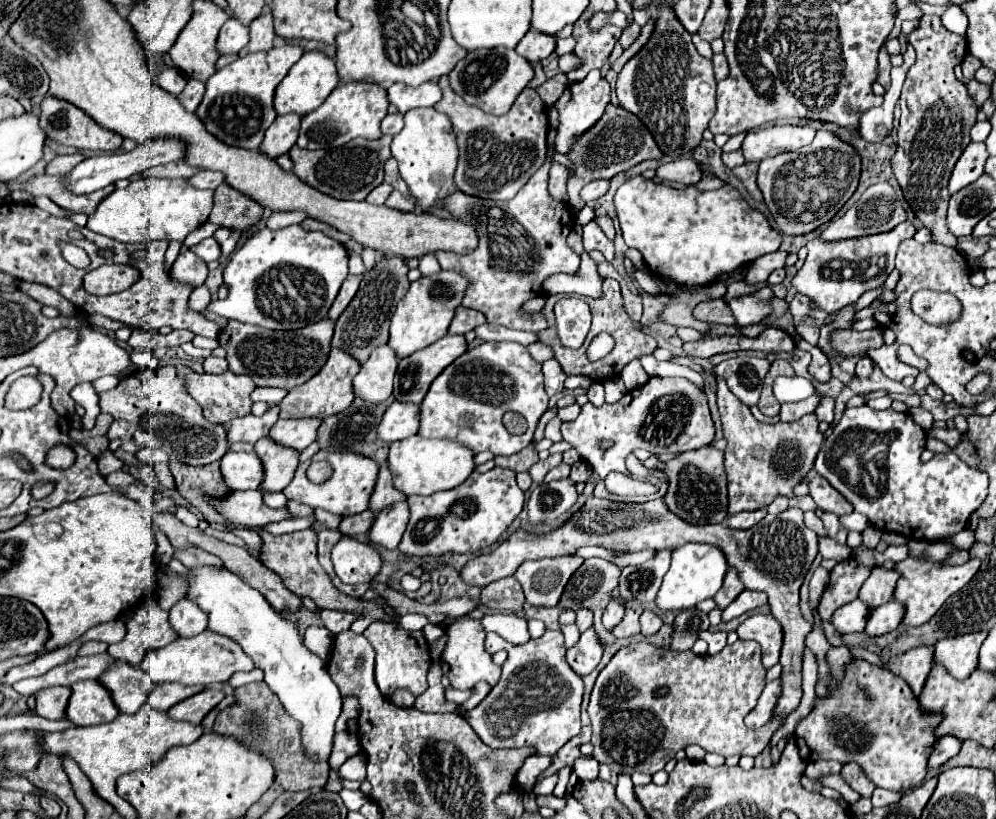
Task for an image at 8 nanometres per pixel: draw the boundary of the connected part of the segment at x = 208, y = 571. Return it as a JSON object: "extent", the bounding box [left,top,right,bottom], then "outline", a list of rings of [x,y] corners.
{"extent":[168,559,342,761],"outline":[[[172,559],[168,567],[188,577],[188,597],[208,615],[208,629],[234,639],[244,653],[264,671],[264,681],[278,695],[286,711],[302,723],[302,745],[314,761],[328,761],[332,751],[334,723],[342,711],[342,695],[336,683],[328,675],[328,665],[316,657],[298,633],[298,625],[288,617],[274,611],[268,601],[252,587],[248,587],[238,575],[228,569],[198,567],[188,571],[178,559]]]}

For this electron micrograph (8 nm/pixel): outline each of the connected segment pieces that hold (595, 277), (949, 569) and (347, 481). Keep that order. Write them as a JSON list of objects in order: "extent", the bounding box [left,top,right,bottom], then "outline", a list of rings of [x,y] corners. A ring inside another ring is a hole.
[{"extent":[544,251,604,297],"outline":[[[584,251],[582,265],[576,275],[552,275],[544,281],[544,293],[570,293],[570,295],[586,295],[586,297],[600,297],[602,295],[602,283],[604,277],[598,273],[596,261]]]},{"extent":[894,557,980,625],"outline":[[[908,557],[900,563],[896,563],[896,571],[902,573],[902,577],[898,579],[896,591],[894,591],[894,599],[898,599],[900,603],[906,605],[906,615],[904,615],[904,625],[922,625],[926,623],[942,605],[944,601],[954,595],[956,591],[960,591],[978,571],[980,567],[980,559],[968,559],[964,565],[940,565],[940,563],[932,563],[932,561],[924,561],[920,557]]]},{"extent":[284,451,378,517],"outline":[[[320,451],[312,459],[308,459],[308,461],[298,465],[292,483],[284,489],[284,495],[288,499],[300,501],[304,505],[310,505],[312,509],[320,507],[320,509],[326,509],[330,513],[346,517],[346,515],[356,515],[356,513],[364,511],[364,509],[368,509],[368,497],[372,495],[372,489],[376,485],[376,477],[378,477],[378,465],[376,465],[376,461],[372,461],[368,457],[360,457],[360,455],[354,455],[354,453]],[[314,461],[328,461],[332,465],[332,469],[334,469],[332,479],[328,479],[322,485],[312,485],[308,481],[308,477],[306,477],[306,469]]]}]

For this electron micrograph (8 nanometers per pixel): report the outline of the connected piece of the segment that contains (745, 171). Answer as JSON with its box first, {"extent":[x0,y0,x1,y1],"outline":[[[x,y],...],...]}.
{"extent":[732,163,762,199],"outline":[[[744,163],[744,165],[734,168],[732,171],[735,176],[744,183],[744,187],[748,189],[748,193],[750,193],[754,199],[762,199],[762,193],[760,193],[760,189],[758,189],[758,185],[756,185],[758,163]]]}

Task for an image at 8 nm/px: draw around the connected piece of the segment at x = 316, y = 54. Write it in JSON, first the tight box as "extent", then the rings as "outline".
{"extent":[274,51,338,115],"outline":[[[306,51],[300,61],[288,71],[288,75],[282,79],[282,83],[276,87],[274,95],[274,107],[278,115],[286,113],[298,113],[298,115],[308,115],[316,107],[324,103],[324,99],[332,93],[332,89],[338,85],[338,73],[336,73],[336,63],[322,51]]]}

